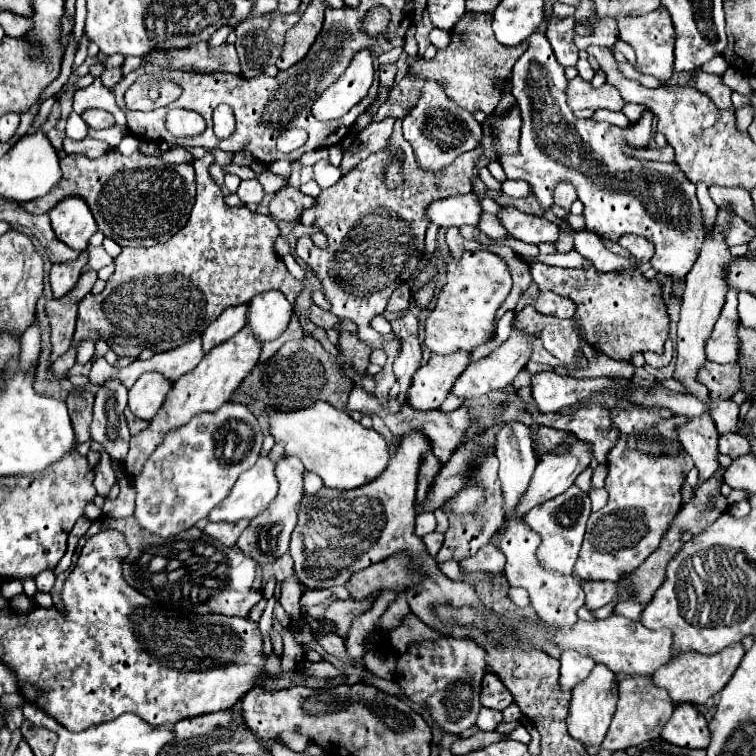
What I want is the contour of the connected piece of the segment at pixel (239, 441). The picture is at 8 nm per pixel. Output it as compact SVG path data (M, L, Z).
M228 401L214 413L196 415L188 425L174 429L166 435L164 443L156 447L150 455L148 463L144 465L142 473L136 477L136 513L134 517L138 523L160 537L172 537L188 527L194 527L200 519L204 519L224 497L228 497L232 485L236 483L238 475L250 469L262 451L262 431L258 419L248 411L246 405Z

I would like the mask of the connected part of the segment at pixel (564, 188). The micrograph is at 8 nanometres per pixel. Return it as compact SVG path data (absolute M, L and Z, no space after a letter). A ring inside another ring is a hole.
M560 181L560 183L554 187L554 205L560 205L562 209L570 211L570 205L572 205L574 199L576 199L576 189L572 187L572 183Z

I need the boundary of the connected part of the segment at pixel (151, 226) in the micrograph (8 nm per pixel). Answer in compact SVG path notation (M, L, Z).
M110 149L96 159L80 153L66 155L64 159L60 159L60 169L62 179L46 197L28 201L22 207L34 215L42 215L66 197L80 197L90 207L98 229L120 247L150 247L168 241L186 225L194 205L194 167L172 165L160 157L142 155L140 151L124 157L116 149Z

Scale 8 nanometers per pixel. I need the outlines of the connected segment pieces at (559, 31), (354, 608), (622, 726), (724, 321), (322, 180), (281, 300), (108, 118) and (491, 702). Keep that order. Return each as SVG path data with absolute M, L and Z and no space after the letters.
M554 13L546 17L546 37L554 49L554 55L562 67L576 67L578 47L574 45L576 23L572 17L556 17Z
M376 593L370 595L370 597L366 597L366 599L362 599L362 601L352 599L352 597L350 597L350 599L344 599L344 601L342 601L342 599L336 599L336 601L328 607L326 619L330 619L332 623L336 623L338 635L340 635L342 639L346 639L346 633L348 633L348 629L350 629L352 619L358 617L358 615L362 615L364 611L368 611L368 609L372 607L374 599L376 599Z
M636 675L624 677L618 683L618 705L616 705L612 725L600 747L608 751L618 751L618 749L626 749L632 745L640 745L644 741L654 741L660 737L660 729L670 719L672 711L674 711L674 705L668 693L654 687L650 677L636 677Z
M730 289L726 295L726 305L720 313L720 319L704 343L706 361L714 363L736 363L738 361L738 343L736 343L736 329L738 329L738 311L736 311L736 289Z
M318 161L318 163L314 165L314 179L316 179L316 183L320 185L320 189L332 187L340 177L342 177L340 169L334 167L330 161Z
M268 291L250 301L246 327L260 343L266 343L284 333L290 317L292 305L286 301L286 297L280 291Z
M88 109L82 119L88 123L88 127L92 129L106 129L106 127L112 127L114 125L114 117L112 113L108 111L102 111L102 109Z
M494 673L484 675L482 703L484 703L484 707L492 707L492 709L498 709L498 711L506 709L512 703L510 691L504 687L504 683L500 683L500 679L496 679Z

